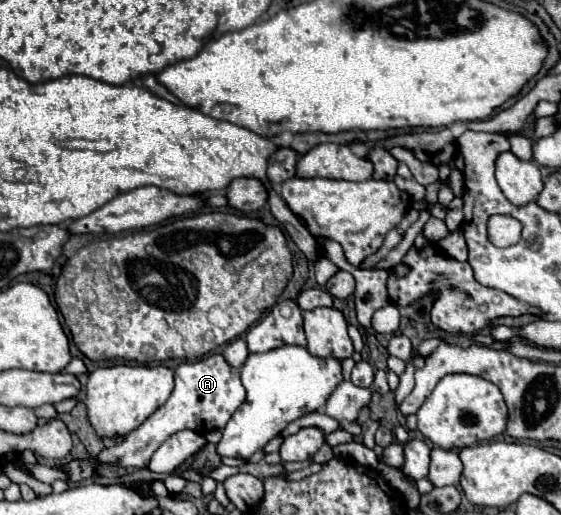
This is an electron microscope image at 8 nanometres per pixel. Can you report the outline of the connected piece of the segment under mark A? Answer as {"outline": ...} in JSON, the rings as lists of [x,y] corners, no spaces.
{"outline":[[[211,354],[197,362],[181,362],[175,368],[175,390],[169,400],[157,408],[137,430],[125,436],[121,444],[109,444],[99,456],[99,462],[117,466],[145,468],[151,454],[175,432],[193,430],[207,434],[211,430],[223,430],[233,412],[245,402],[245,388],[239,380],[239,370],[231,368],[221,354]]]}

